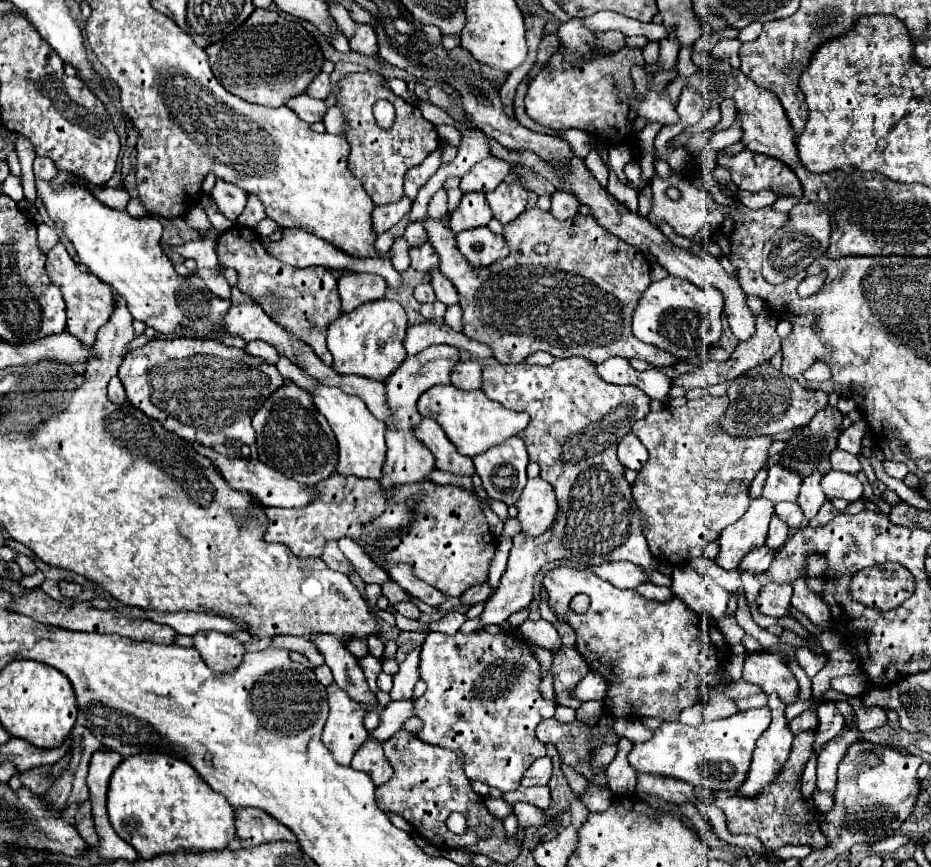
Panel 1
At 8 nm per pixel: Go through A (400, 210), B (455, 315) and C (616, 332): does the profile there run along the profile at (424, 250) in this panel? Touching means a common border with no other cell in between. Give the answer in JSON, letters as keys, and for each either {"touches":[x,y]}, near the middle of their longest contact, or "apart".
{"A":"apart","B":"apart","C":{"touches":[435,252]}}

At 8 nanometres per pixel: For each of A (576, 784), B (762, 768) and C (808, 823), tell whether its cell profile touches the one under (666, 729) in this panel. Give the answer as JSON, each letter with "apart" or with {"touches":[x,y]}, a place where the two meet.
{"A":"apart","B":{"touches":[755,745]},"C":{"touches":[725,789]}}

